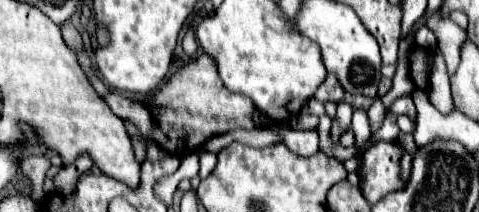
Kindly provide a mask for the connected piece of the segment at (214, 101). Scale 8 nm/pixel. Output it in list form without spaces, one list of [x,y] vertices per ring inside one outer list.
[[[198,54],[198,58],[190,60],[184,68],[170,76],[160,92],[146,100],[138,100],[144,108],[154,108],[154,132],[152,140],[172,156],[188,156],[194,154],[208,138],[226,134],[236,128],[252,130],[252,114],[254,104],[246,96],[232,94],[224,84],[220,84],[220,76],[210,56]]]

